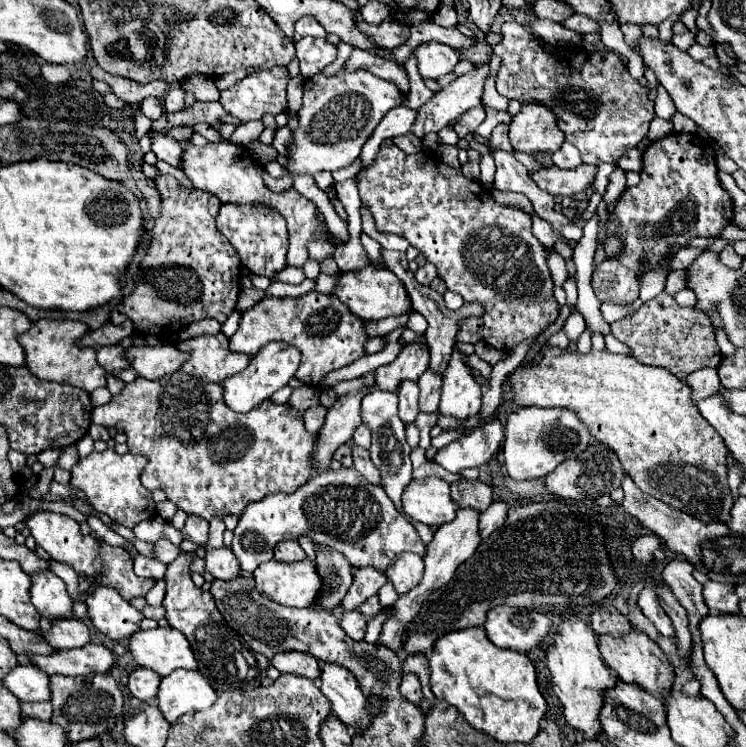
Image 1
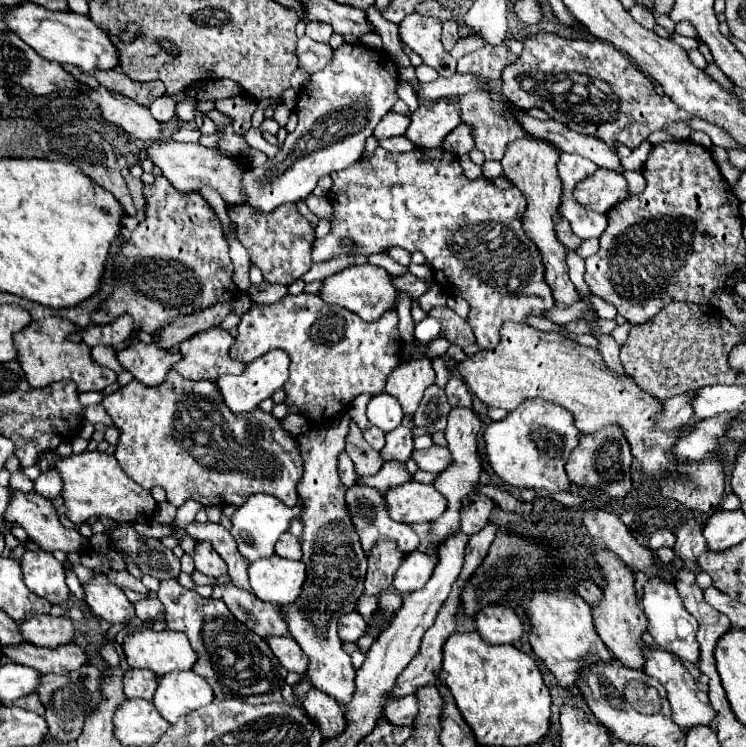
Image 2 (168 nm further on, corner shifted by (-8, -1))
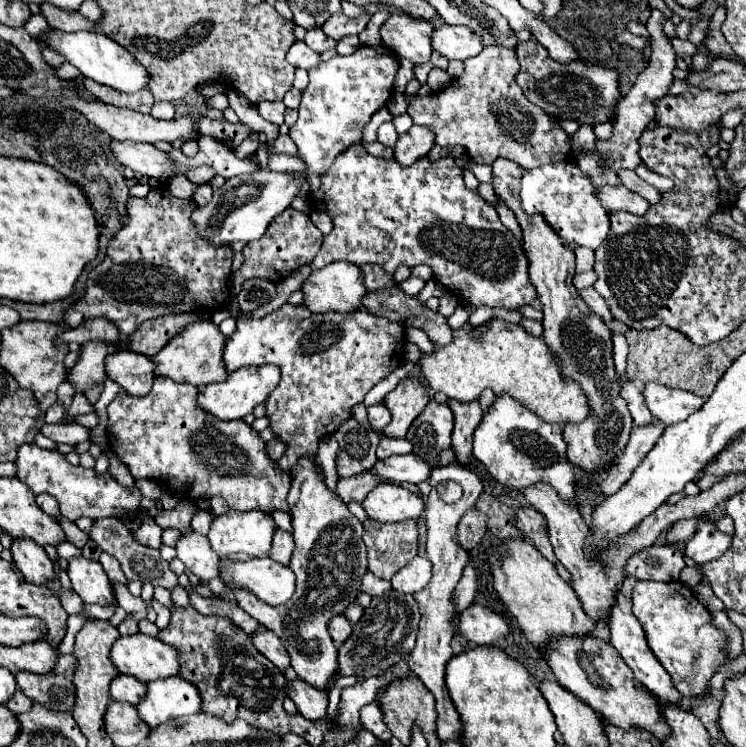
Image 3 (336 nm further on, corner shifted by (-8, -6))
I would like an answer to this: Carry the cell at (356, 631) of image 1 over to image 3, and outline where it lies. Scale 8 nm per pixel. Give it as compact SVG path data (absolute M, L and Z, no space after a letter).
M343 614L331 618L331 624L327 628L329 628L329 634L331 634L335 646L341 646L351 634L351 624L349 624L349 620Z

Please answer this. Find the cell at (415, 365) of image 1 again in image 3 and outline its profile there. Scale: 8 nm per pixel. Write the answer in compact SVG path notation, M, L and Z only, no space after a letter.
M405 378L399 382L399 386L385 398L385 406L391 412L391 422L383 428L383 434L387 438L405 438L407 428L419 412L423 412L427 402L427 388L415 378Z

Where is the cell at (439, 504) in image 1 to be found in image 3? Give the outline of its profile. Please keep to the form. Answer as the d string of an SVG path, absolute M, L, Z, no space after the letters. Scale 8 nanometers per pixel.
M379 484L363 500L363 508L369 518L379 522L399 522L419 518L425 510L421 496L405 490L399 484Z

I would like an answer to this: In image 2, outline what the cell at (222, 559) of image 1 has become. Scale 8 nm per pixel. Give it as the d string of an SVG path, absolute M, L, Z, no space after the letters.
M207 541L197 543L193 559L195 559L197 571L201 571L209 577L221 577L221 575L227 573L227 565L223 565L223 559L219 557L219 553Z

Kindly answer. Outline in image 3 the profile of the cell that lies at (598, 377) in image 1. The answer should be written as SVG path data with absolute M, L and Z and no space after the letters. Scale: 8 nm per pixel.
M491 320L479 340L471 336L475 330L477 326L465 322L463 328L453 330L451 344L435 346L431 354L421 352L417 364L423 372L427 388L433 392L443 392L459 402L477 400L485 388L491 388L495 394L505 392L517 402L523 402L545 422L567 424L583 422L583 418L587 418L589 406L585 392L575 382L565 382L559 376L557 360L541 338L527 334L519 324L509 324L503 320Z

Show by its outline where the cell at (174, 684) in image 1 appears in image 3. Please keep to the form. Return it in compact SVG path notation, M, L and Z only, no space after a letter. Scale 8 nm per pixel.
M179 676L149 682L143 702L137 704L139 718L149 728L157 728L175 718L197 714L199 708L199 690L195 690L195 686L191 686Z

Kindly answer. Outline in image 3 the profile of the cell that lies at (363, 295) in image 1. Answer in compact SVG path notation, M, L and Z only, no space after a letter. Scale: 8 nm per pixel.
M331 262L323 270L313 270L309 278L301 284L303 304L311 312L355 312L361 308L361 298L365 296L363 274L359 266L351 266L347 262Z

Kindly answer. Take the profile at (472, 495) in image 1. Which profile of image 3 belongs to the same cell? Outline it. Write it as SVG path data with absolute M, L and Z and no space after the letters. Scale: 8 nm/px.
M475 508L467 510L467 514L461 518L459 522L459 530L457 530L457 540L463 546L463 550L473 550L481 538L487 532L487 516Z

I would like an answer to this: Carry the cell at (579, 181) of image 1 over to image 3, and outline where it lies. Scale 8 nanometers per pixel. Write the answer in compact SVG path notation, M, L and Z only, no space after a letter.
M605 186L597 192L597 198L601 200L601 204L607 212L625 210L635 216L643 216L649 210L649 202L643 196L627 190L625 186L615 186L615 188Z

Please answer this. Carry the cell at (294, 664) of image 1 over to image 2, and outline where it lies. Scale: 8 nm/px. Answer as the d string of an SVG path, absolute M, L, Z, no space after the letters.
M269 637L267 639L271 651L275 653L275 657L279 659L279 663L287 669L287 671L295 671L305 675L307 673L307 665L309 665L309 657L303 653L303 649L299 649L299 643L291 637Z

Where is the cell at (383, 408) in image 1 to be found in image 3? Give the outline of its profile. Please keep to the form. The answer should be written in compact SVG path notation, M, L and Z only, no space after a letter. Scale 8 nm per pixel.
M375 404L367 408L367 416L369 416L369 424L373 428L385 428L391 422L391 414L387 412L387 408L383 404Z

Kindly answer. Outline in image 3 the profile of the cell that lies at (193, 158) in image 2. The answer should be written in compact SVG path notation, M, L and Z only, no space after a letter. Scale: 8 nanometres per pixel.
M111 140L109 144L115 160L131 168L133 172L139 172L143 176L155 176L159 178L165 172L171 172L173 164L167 160L167 154L157 150L153 144L141 144L131 140Z

